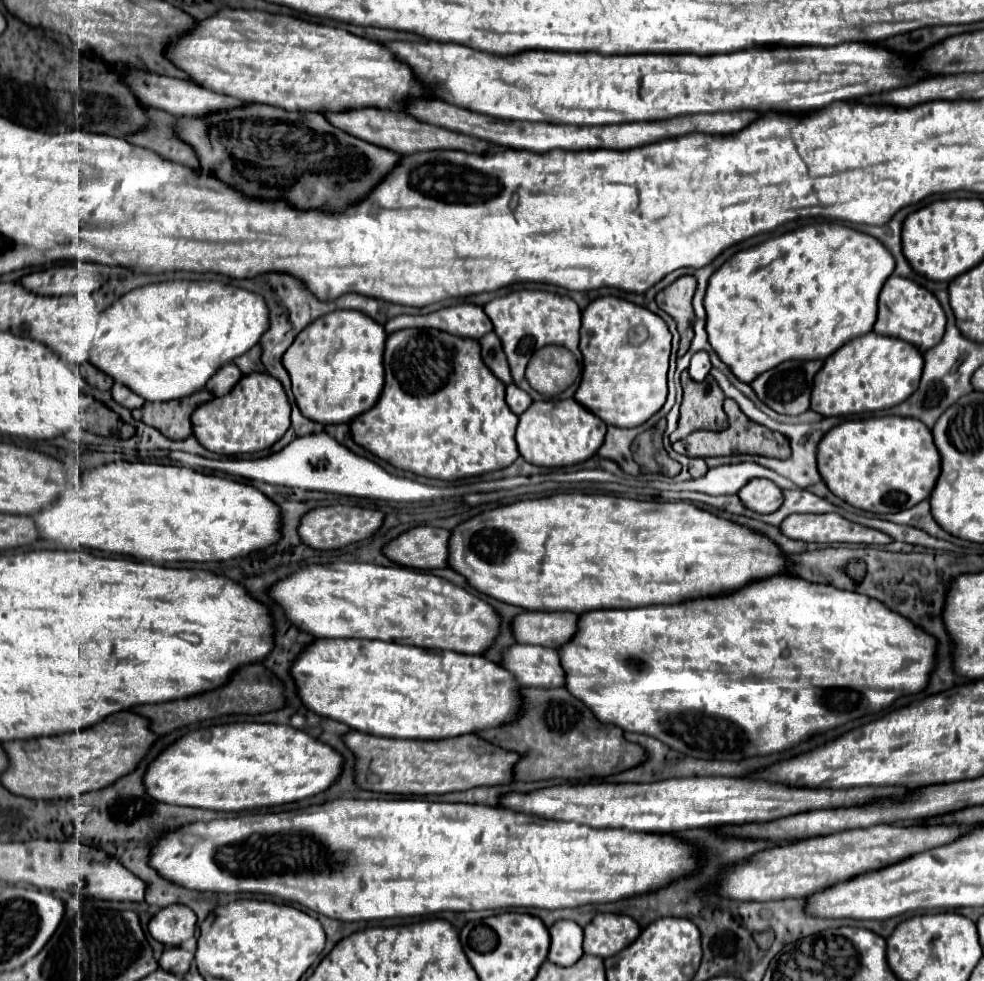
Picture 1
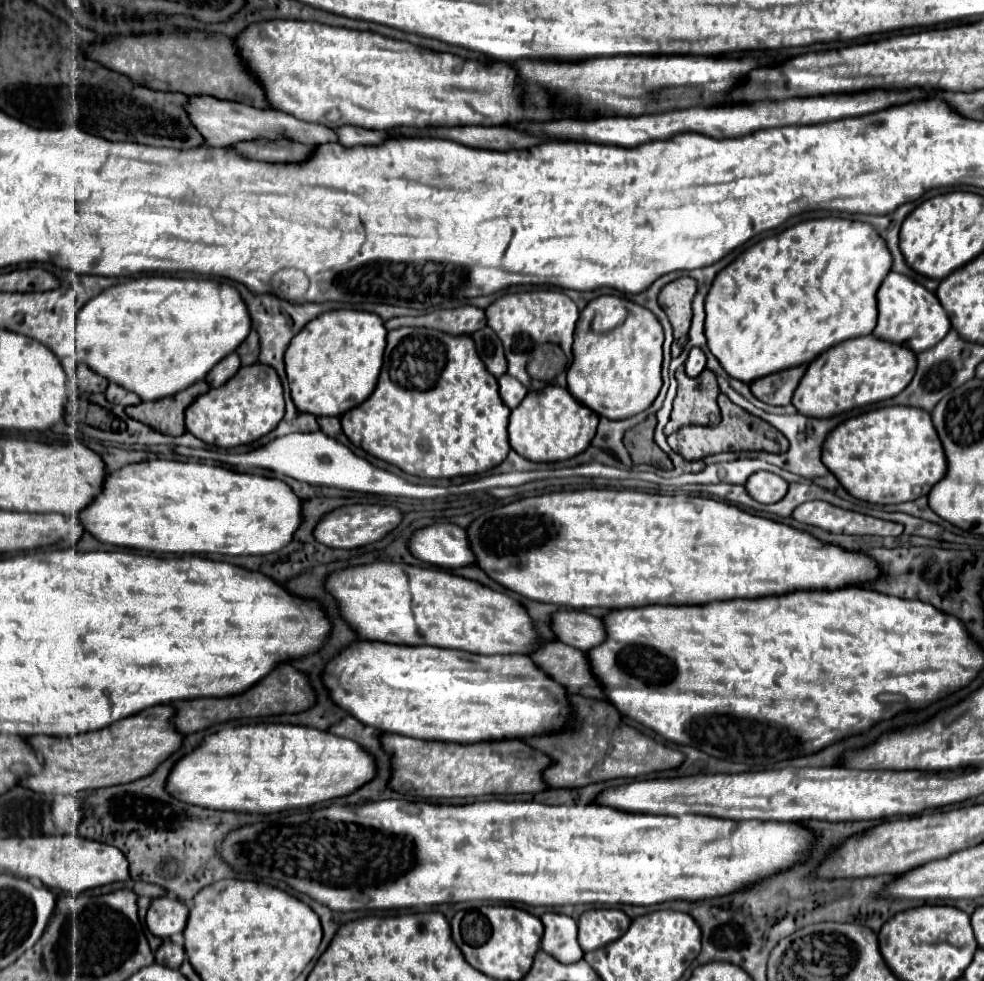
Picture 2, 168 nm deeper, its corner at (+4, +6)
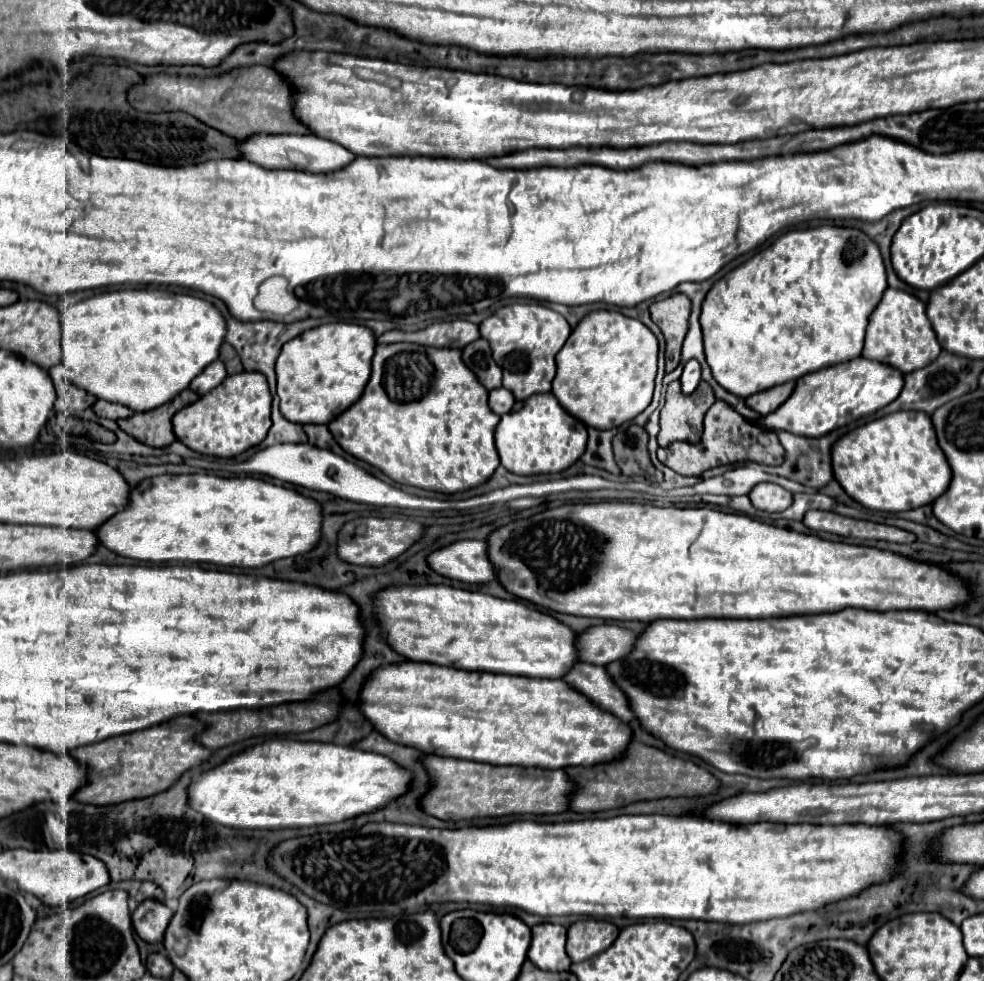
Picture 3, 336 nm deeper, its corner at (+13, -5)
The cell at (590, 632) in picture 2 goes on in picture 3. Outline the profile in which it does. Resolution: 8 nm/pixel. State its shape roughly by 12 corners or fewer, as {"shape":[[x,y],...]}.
{"shape":[[593,626],[577,644],[581,660],[611,664],[629,656],[637,634]]}

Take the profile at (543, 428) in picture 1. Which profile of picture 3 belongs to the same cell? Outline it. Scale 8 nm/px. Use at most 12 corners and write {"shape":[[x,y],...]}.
{"shape":[[553,394],[501,416],[501,464],[561,472],[585,452],[587,426]]}

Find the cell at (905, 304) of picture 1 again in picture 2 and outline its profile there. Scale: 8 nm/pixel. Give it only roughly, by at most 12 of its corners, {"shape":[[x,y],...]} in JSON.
{"shape":[[890,271],[874,335],[914,353],[950,319],[934,293]]}

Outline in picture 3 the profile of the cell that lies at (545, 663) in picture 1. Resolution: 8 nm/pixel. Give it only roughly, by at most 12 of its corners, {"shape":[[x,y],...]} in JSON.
{"shape":[[579,662],[563,680],[625,722],[635,720],[607,666]]}

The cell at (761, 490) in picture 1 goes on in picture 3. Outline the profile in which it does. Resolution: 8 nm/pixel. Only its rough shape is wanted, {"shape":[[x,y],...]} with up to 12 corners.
{"shape":[[757,484],[751,494],[755,508],[783,512],[793,494],[779,484]]}

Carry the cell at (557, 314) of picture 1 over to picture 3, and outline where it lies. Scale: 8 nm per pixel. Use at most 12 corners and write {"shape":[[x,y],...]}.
{"shape":[[509,304],[481,338],[517,400],[551,392],[571,332],[559,312]]}

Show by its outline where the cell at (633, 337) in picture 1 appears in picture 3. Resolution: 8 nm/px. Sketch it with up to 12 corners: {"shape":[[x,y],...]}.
{"shape":[[587,314],[553,396],[593,428],[653,398],[659,344],[639,320]]}

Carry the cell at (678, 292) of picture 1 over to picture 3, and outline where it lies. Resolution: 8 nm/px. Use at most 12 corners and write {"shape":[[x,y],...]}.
{"shape":[[673,294],[651,304],[667,342],[667,372],[679,366],[691,300]]}

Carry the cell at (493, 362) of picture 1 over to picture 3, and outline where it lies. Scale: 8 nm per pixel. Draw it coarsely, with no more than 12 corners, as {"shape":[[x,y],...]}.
{"shape":[[487,340],[463,348],[463,362],[487,390],[501,386]]}

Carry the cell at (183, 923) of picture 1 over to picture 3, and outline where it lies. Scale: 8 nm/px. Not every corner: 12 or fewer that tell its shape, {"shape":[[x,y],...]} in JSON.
{"shape":[[143,900],[133,928],[145,942],[161,942],[173,912]]}

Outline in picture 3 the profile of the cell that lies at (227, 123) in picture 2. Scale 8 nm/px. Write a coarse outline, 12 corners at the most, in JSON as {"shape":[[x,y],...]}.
{"shape":[[251,136],[239,144],[263,168],[335,172],[355,154],[311,136]]}

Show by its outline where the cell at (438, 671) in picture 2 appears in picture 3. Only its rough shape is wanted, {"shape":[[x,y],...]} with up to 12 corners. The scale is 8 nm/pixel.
{"shape":[[379,668],[391,742],[495,766],[619,760],[629,724],[565,680]]}

